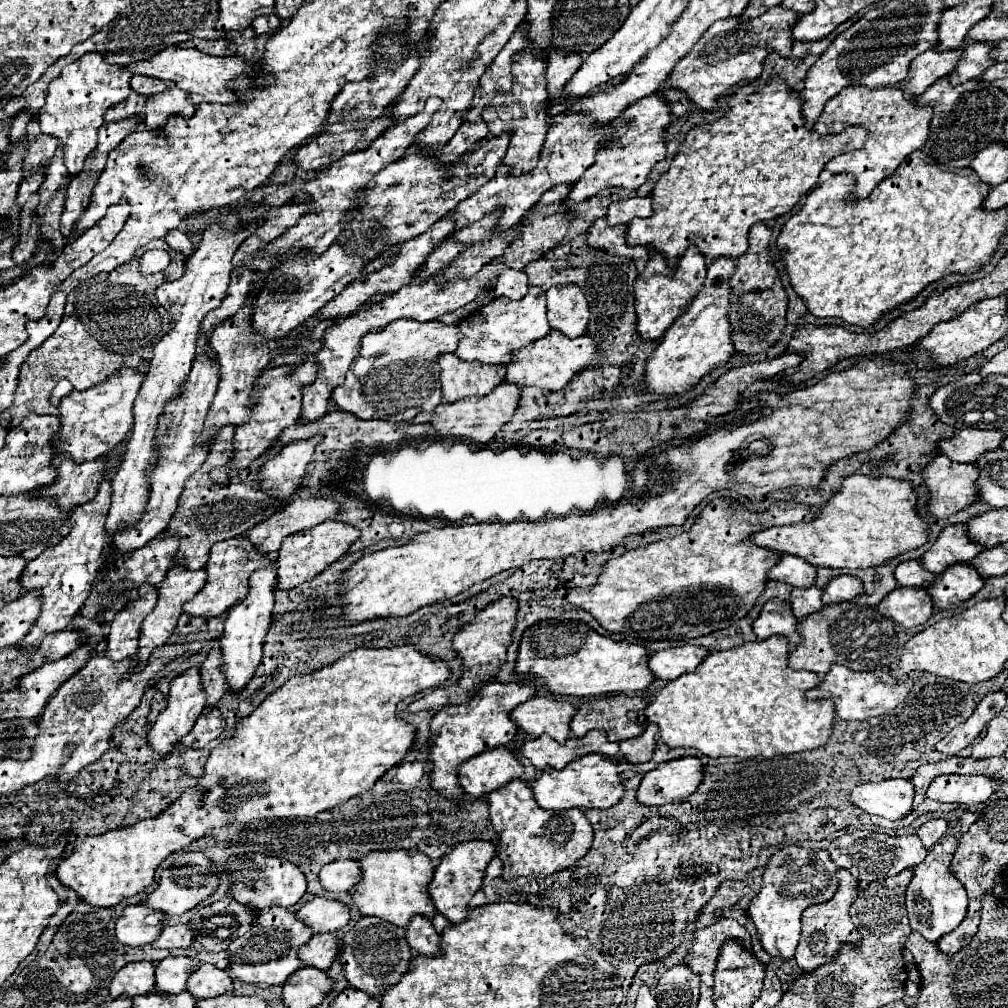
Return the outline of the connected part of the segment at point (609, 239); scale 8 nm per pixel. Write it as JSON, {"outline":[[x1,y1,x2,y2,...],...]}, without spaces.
{"outline":[[604,217,596,219,590,225,590,229,586,233,586,243,590,247,594,247,594,249,608,251,610,255,622,255,622,257,630,257,630,259,650,255,650,251,646,251,646,247,630,247,630,245,626,245,626,225,610,227]]}

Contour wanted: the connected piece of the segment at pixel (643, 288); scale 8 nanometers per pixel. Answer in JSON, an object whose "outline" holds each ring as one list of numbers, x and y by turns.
{"outline":[[690,247,690,251,682,255,676,271,670,271,670,267,666,267,666,261,654,255,634,283,638,335,644,341,660,341,666,329,690,307,690,303,702,289,704,279,706,279,706,259,700,257,698,251,694,251,694,247]]}

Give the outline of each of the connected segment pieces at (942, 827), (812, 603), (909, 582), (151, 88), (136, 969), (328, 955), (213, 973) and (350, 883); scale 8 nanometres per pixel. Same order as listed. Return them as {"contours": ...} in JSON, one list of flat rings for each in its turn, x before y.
{"contours":[[[930,819,928,823,924,823,924,825,916,831,916,835,920,837,922,845,924,845,926,849,930,849,934,843,938,843,938,841,942,839,942,835,946,833,946,829,948,829,948,825,946,825,944,819]],[[818,587,794,589,792,597,790,597,790,605,794,607,794,615,798,615,798,619,804,619,812,613,818,613,824,607,822,589,818,589]],[[904,561,904,563,900,563,896,567,894,575,896,575,896,581,900,585,904,585,904,587,922,587,922,589,930,587,938,579,936,573,926,571,924,565,918,563,918,561]],[[132,75,132,79,130,79,132,91,136,91,136,93,140,93,140,95,146,95,146,97,158,95,158,93,162,93,164,89,172,87,172,85,174,85,174,83,166,83,166,81,160,81,160,79,146,79,144,75]],[[150,961,128,963,122,967,112,983,110,983,110,997,116,999,118,995,146,995,154,989,154,965]],[[318,933,318,935,312,935,312,939,302,947,300,959,310,967,328,971,338,951,340,951,340,943,334,933]],[[204,963,204,965,200,965,198,971,194,971,194,975,190,975,188,991,198,999,232,995,234,983,226,971,218,969,216,965]],[[344,859,344,861,334,861,322,867,320,883,326,891,342,893,342,891,352,891,358,885,360,875,362,871,360,871,358,861]]]}

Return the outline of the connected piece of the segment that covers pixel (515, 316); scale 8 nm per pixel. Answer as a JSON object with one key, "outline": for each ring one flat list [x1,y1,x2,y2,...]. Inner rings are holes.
{"outline":[[530,287,526,297,520,301,498,297,474,311,470,317,462,319,458,327,462,329,464,337,458,343,456,357,480,363,506,363,506,359,512,357,512,351,522,349,526,343,532,343,550,333,546,319,546,295,540,287]]}

